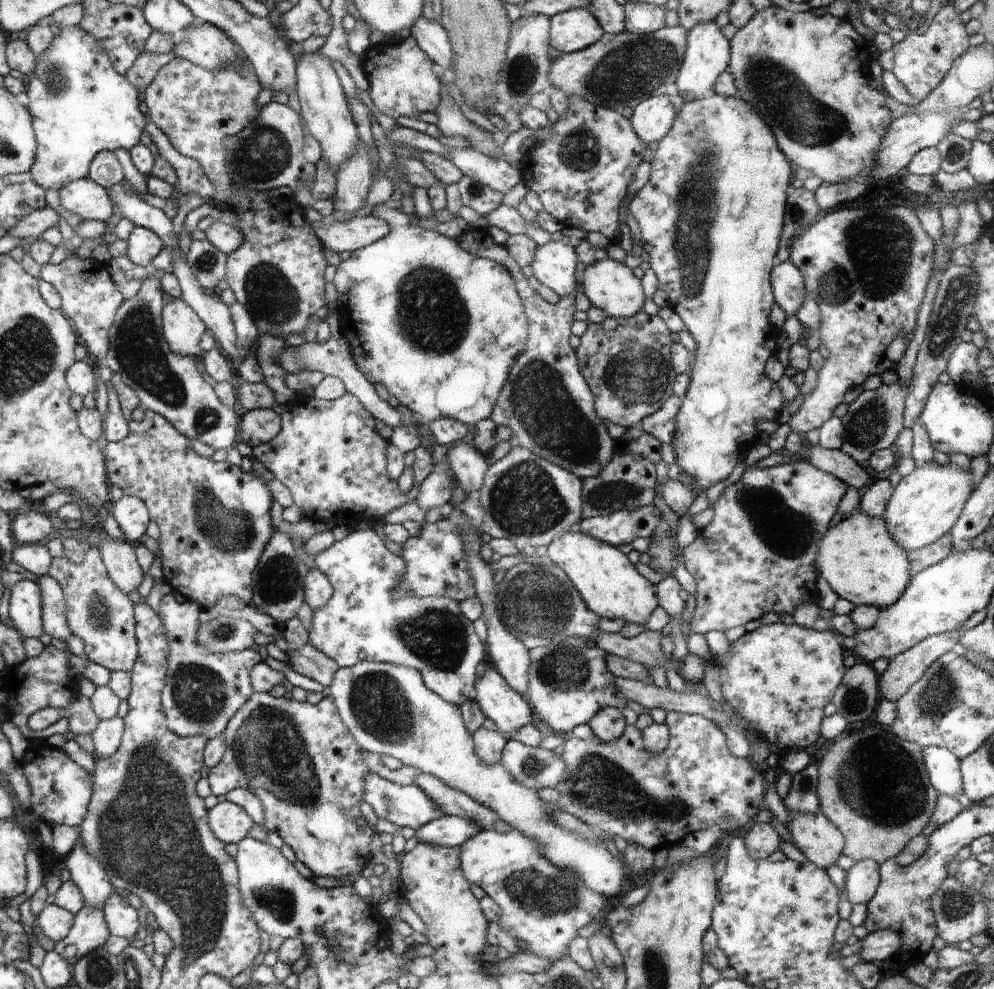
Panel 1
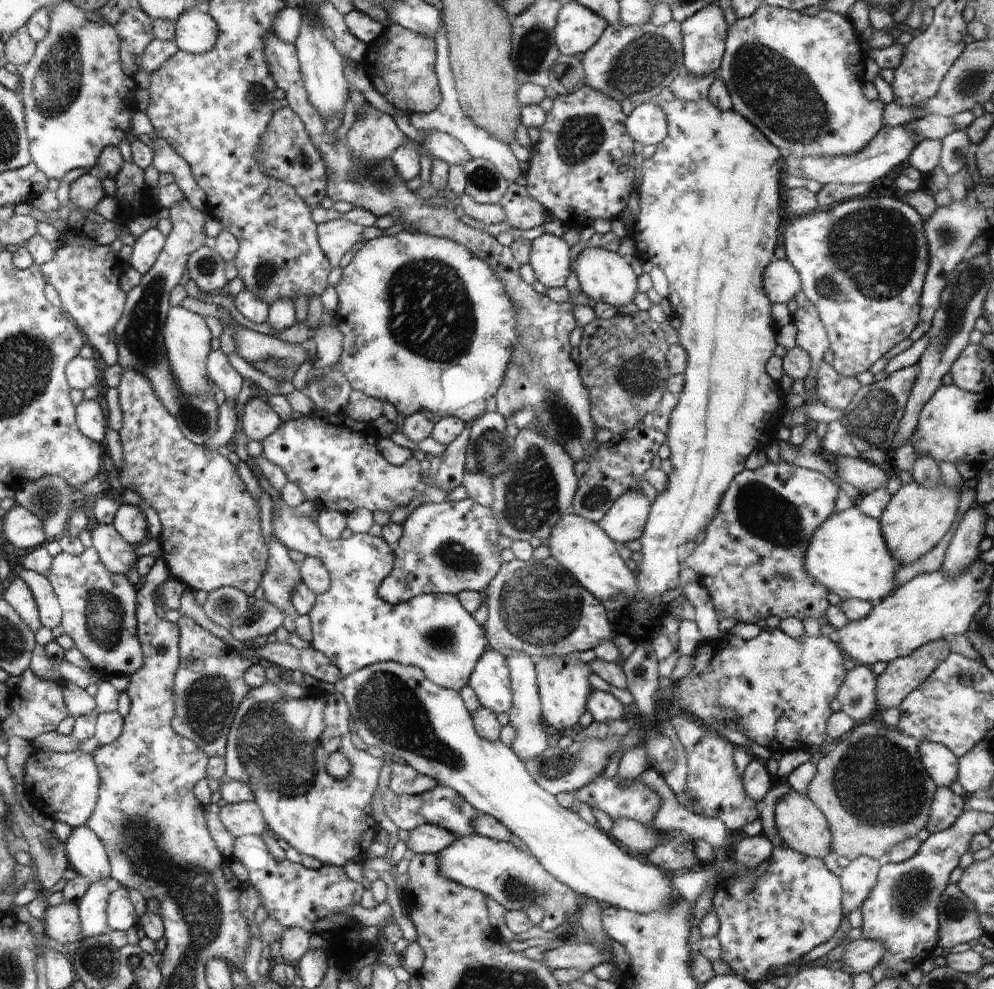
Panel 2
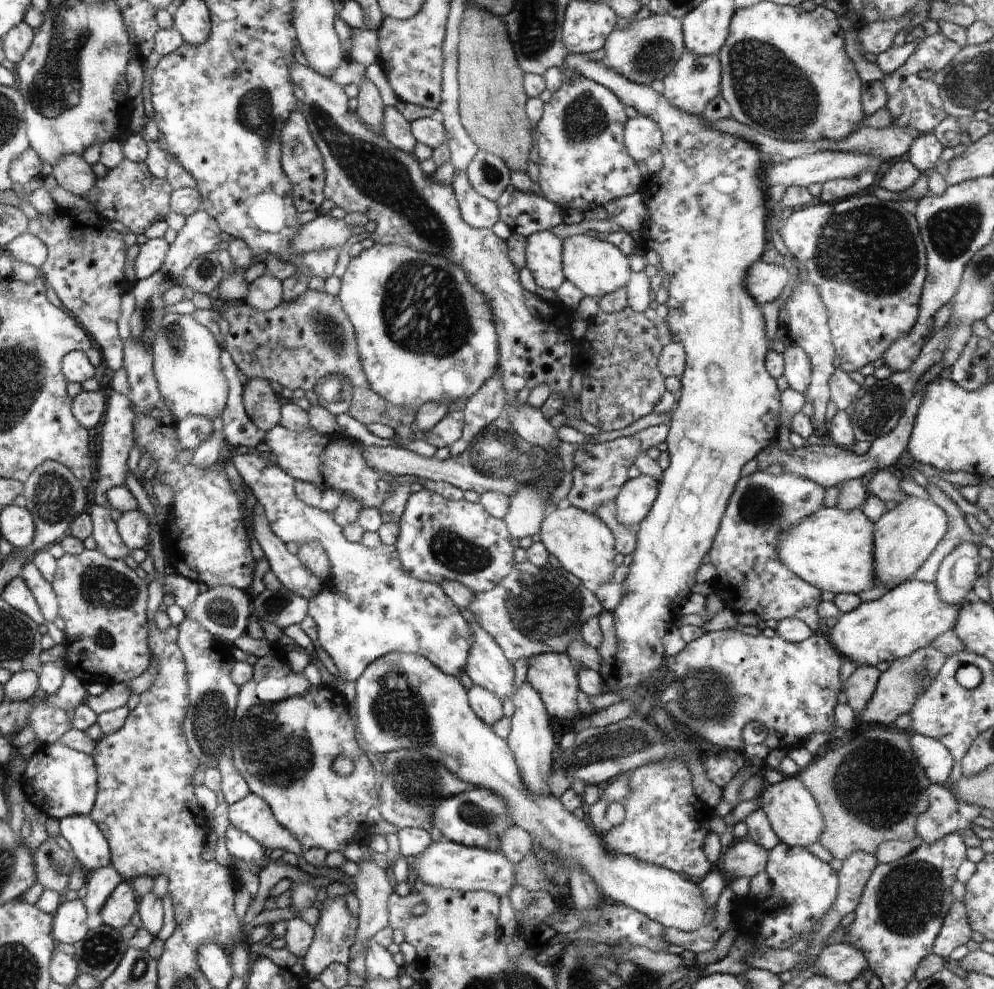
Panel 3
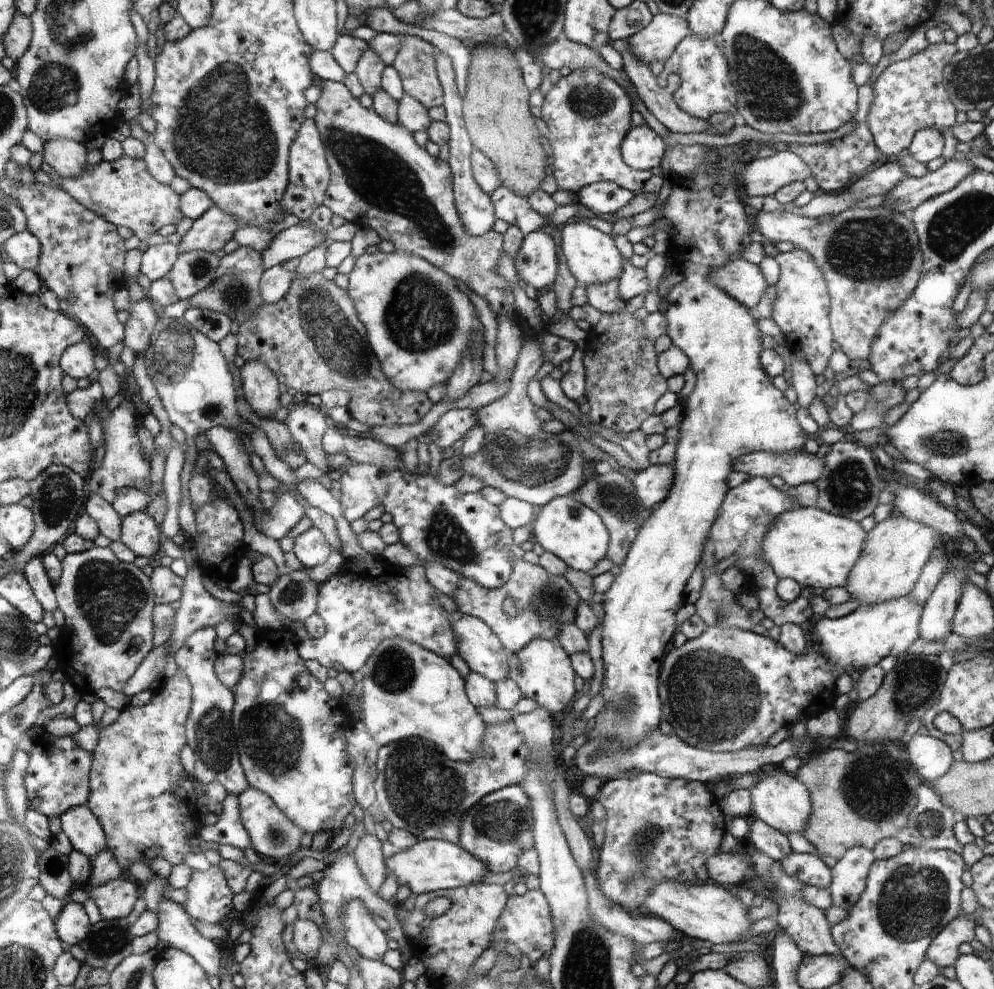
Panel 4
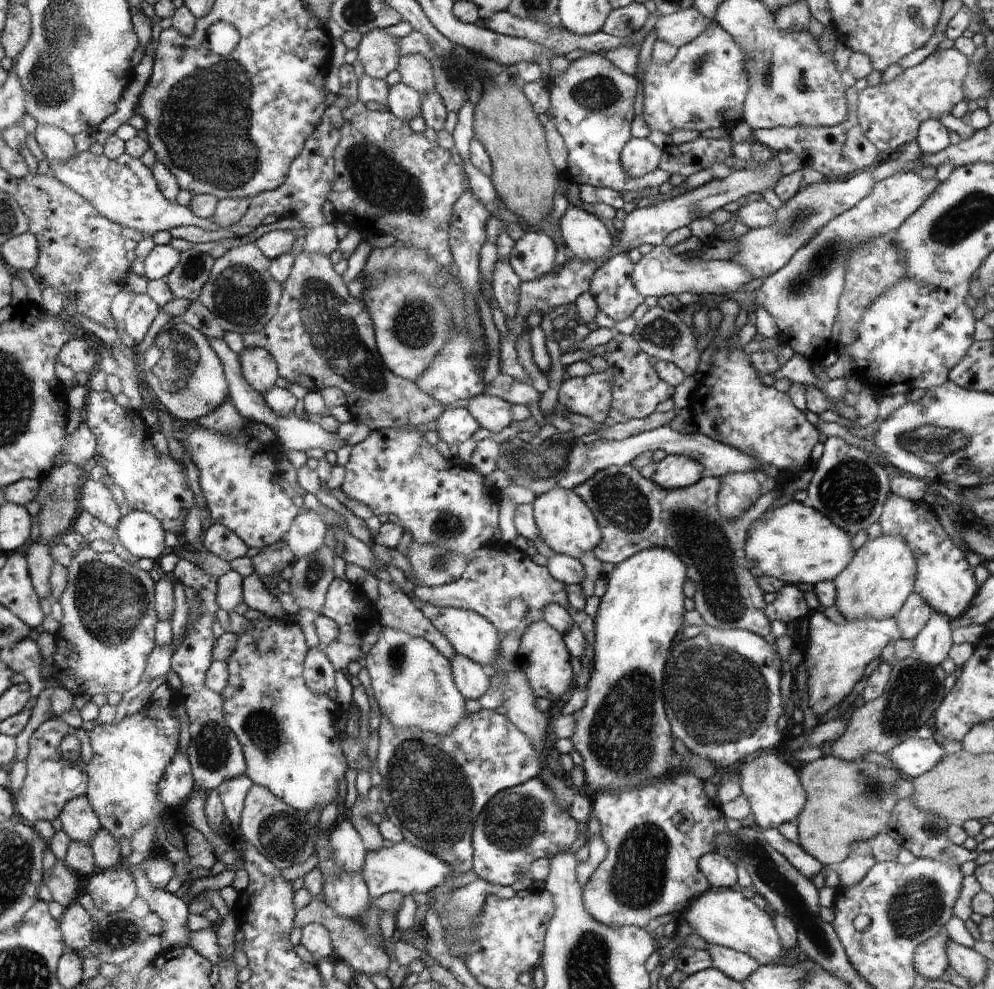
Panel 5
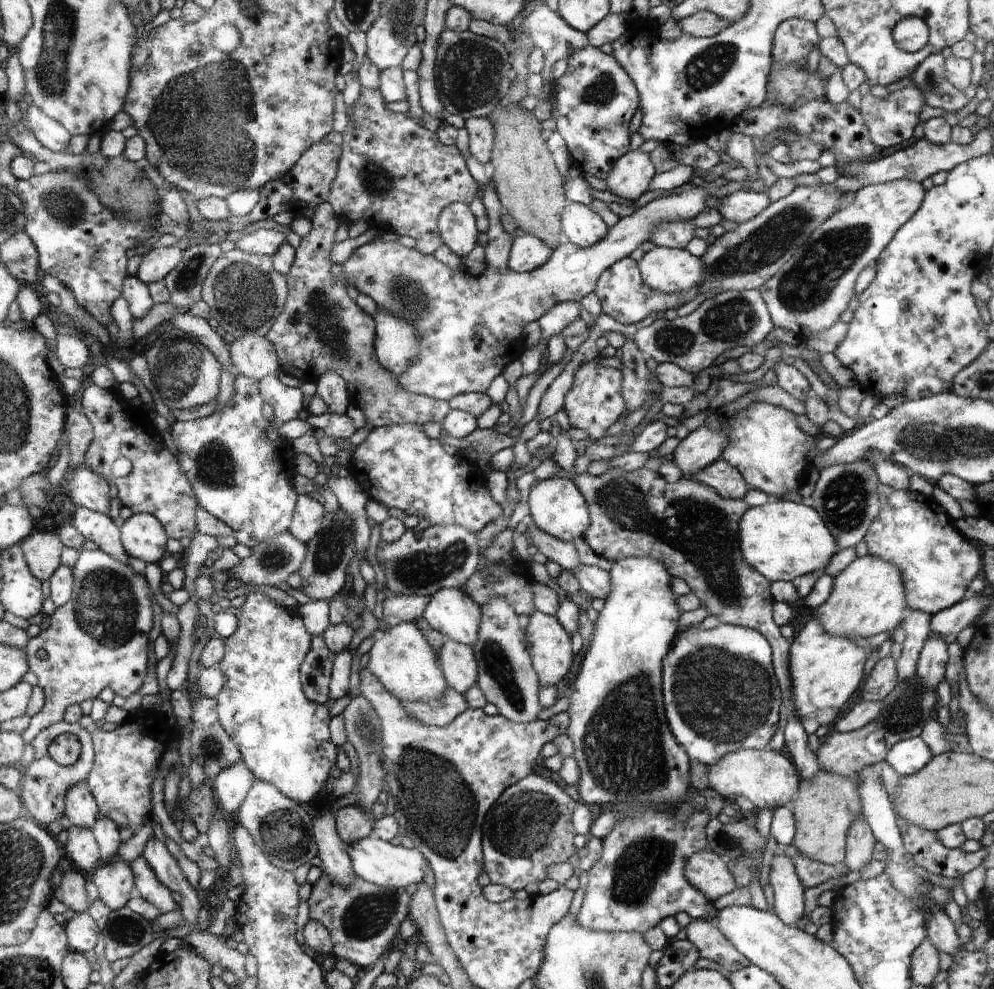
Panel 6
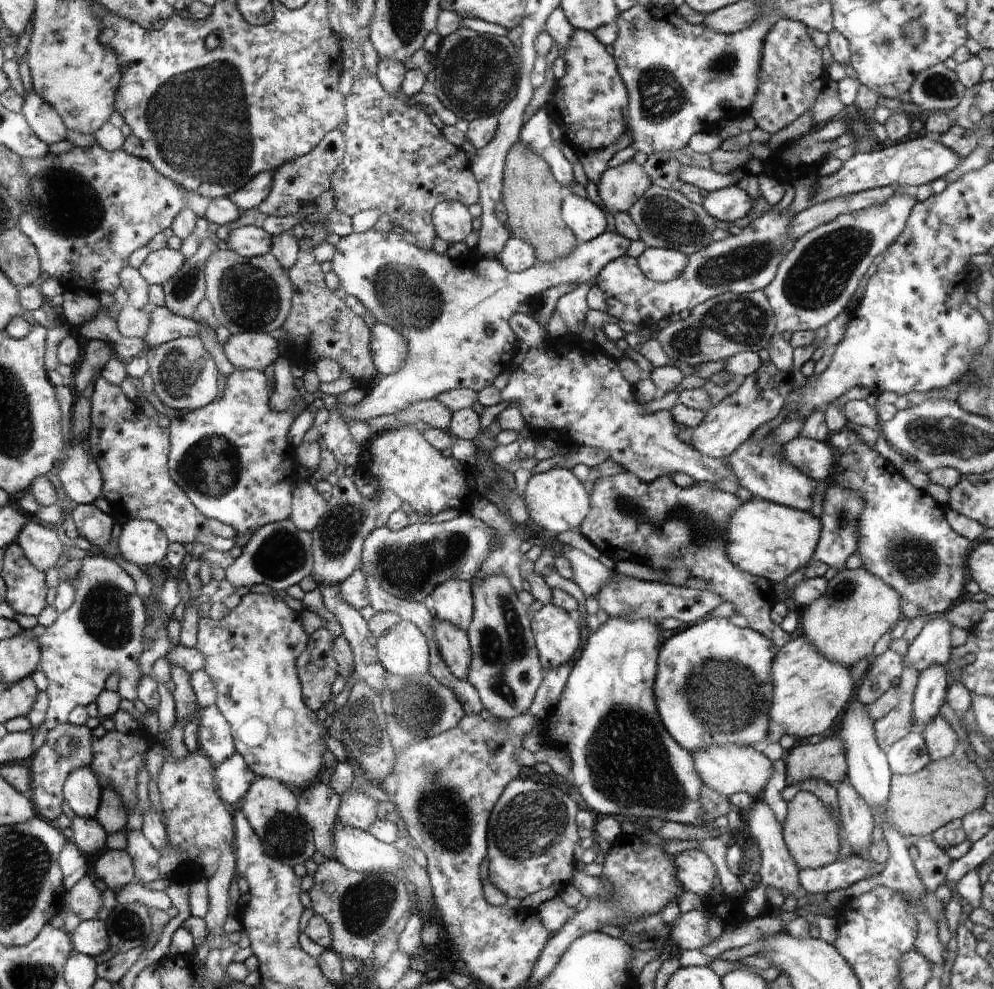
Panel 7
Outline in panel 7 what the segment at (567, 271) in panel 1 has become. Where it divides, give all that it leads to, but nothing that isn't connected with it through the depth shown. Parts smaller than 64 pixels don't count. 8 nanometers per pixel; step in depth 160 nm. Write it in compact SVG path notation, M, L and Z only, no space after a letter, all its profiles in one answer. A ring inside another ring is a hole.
M510 236L506 239L498 260L511 273L521 273L536 264L537 253L528 241Z

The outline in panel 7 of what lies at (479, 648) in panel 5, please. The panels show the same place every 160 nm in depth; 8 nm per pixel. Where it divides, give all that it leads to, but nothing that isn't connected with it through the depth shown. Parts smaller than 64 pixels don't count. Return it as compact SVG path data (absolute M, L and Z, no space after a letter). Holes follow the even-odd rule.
M446 579L434 587L432 594L422 601L430 614L440 620L453 622L467 630L473 617L471 583L462 579Z

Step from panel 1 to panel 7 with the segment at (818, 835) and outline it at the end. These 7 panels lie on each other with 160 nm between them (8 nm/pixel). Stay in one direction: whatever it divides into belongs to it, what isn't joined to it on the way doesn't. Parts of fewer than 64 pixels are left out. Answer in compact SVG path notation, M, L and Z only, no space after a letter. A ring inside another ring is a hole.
M736 743L717 744L692 752L697 772L705 781L706 787L723 794L725 797L746 791L753 799L765 790L774 772L774 762L759 753L753 746Z

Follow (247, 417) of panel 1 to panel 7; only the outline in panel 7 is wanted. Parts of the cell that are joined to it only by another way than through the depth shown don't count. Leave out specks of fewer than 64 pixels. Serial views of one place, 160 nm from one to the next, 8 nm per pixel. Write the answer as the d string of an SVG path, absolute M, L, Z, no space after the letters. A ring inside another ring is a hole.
M234 333L228 336L223 349L228 360L239 369L269 371L269 367L280 358L278 340L271 333Z

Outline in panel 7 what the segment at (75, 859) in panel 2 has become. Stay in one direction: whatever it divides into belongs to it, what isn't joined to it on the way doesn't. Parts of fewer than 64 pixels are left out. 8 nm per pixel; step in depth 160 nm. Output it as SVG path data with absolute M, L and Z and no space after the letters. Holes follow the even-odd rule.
M91 766L77 768L65 783L64 795L76 815L94 818L102 795L98 773Z

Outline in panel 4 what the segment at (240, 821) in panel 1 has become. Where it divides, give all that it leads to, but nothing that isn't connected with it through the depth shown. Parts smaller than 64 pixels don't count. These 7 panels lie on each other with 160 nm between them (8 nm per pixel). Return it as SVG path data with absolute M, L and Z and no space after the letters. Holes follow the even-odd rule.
M249 787L238 795L238 800L242 824L249 832L250 840L253 840L253 849L262 858L276 864L292 856L300 848L300 840L304 836L303 830L293 820L290 820L265 792Z

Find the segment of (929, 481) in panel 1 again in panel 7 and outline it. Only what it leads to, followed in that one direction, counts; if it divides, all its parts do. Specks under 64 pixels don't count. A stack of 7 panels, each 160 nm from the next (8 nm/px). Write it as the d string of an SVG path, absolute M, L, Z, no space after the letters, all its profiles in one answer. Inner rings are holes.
M860 565L854 570L842 569L827 582L825 594L800 615L800 631L828 660L850 668L858 660L870 657L880 636L903 618L898 592Z

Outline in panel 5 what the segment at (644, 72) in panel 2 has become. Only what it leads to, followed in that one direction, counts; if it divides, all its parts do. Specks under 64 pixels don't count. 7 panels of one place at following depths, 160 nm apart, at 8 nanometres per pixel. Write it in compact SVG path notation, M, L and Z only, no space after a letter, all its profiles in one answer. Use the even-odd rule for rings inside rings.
M694 6L671 15L661 15L655 24L657 38L666 40L679 49L699 37L711 22Z

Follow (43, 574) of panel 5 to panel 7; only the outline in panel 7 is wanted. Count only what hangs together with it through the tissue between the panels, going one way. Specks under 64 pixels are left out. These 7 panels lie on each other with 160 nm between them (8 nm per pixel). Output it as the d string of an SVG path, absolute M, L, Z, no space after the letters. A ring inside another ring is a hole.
M30 518L20 530L15 542L22 547L37 569L46 572L50 568L56 568L58 559L64 552L65 547L58 536L51 527Z

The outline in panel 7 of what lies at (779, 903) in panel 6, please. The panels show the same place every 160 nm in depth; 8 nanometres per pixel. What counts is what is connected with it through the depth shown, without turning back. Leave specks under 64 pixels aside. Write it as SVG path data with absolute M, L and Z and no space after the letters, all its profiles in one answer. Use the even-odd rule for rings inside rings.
M763 798L754 799L748 809L748 830L751 839L759 846L762 863L759 870L761 883L766 887L779 889L785 896L795 894L799 883L799 868L790 856L783 837L783 824L773 814L771 808Z

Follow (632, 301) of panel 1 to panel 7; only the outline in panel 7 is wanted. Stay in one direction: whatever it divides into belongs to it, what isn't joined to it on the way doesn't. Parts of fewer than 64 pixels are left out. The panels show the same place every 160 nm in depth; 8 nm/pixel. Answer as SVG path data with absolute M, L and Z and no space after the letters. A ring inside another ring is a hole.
M570 193L563 201L562 216L578 240L591 241L606 230L604 212L588 197Z

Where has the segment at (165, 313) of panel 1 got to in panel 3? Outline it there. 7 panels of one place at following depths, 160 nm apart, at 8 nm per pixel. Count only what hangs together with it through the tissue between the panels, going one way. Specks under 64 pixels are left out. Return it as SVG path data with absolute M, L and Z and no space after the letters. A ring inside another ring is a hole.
M166 313L150 349L153 352L153 368L161 395L178 422L190 415L200 415L212 422L216 418L221 418L222 411L226 408L228 381L220 365L220 348L205 326L202 326L192 315Z

